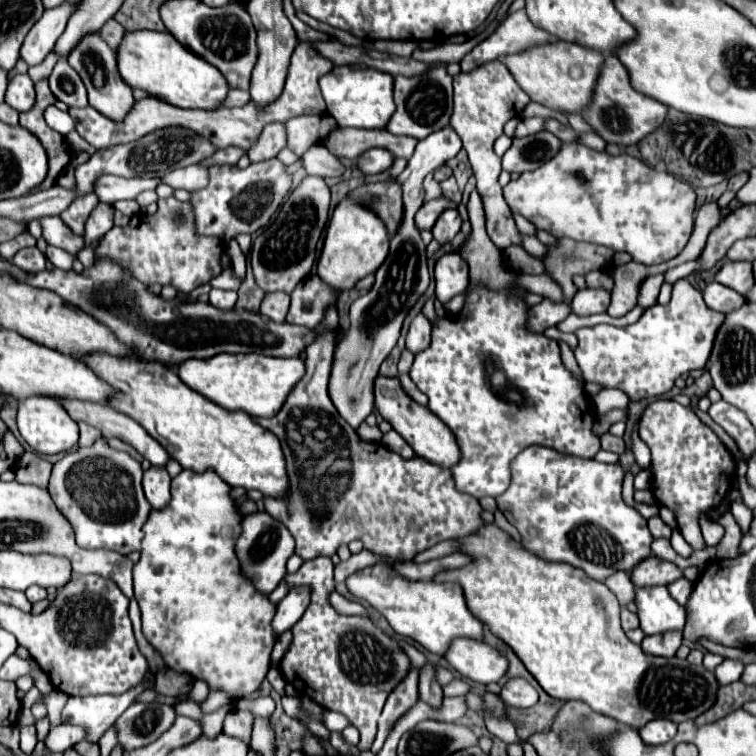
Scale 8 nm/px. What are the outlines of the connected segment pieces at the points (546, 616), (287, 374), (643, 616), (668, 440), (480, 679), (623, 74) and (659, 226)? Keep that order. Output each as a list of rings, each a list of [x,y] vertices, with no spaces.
[[[485,525],[477,535],[465,537],[461,543],[463,553],[477,555],[477,563],[449,571],[449,575],[441,575],[441,581],[461,583],[473,615],[487,623],[491,633],[515,651],[527,671],[553,699],[583,701],[593,711],[609,715],[617,723],[633,729],[641,729],[653,719],[667,719],[673,723],[693,721],[715,705],[719,683],[711,671],[703,665],[691,665],[687,659],[647,655],[639,645],[627,639],[619,625],[619,601],[605,583],[589,579],[585,571],[569,563],[545,561],[523,547],[509,545],[509,535],[497,525]]]
[[[221,353],[215,355],[213,359],[187,359],[185,363],[179,365],[177,375],[185,385],[197,389],[201,395],[205,395],[207,399],[215,401],[217,405],[229,411],[243,409],[253,417],[273,417],[279,413],[293,387],[305,377],[305,361],[301,357],[267,357],[261,353],[237,353],[237,355]]]
[[[635,587],[635,605],[645,635],[685,627],[685,609],[669,595],[667,587]]]
[[[659,399],[645,409],[639,435],[651,449],[651,491],[657,503],[675,513],[685,541],[693,549],[703,549],[705,541],[701,537],[699,519],[711,509],[717,509],[735,485],[737,473],[733,455],[711,427],[689,407],[673,399]]]
[[[457,639],[445,659],[463,677],[483,685],[497,683],[509,669],[507,657],[501,655],[495,647],[469,639]]]
[[[607,55],[599,81],[597,81],[597,87],[595,87],[593,103],[587,107],[587,111],[583,111],[583,117],[585,117],[585,121],[589,121],[595,127],[597,135],[603,137],[607,143],[617,143],[617,145],[625,147],[625,145],[637,145],[643,137],[647,137],[657,127],[661,127],[667,119],[667,107],[663,103],[635,91],[631,87],[629,73],[621,65],[621,61],[615,55]]]
[[[563,143],[549,163],[541,165],[537,171],[523,173],[513,185],[505,185],[503,191],[511,211],[521,213],[535,227],[545,229],[555,237],[567,235],[577,241],[613,247],[613,251],[627,251],[633,261],[643,265],[661,265],[677,257],[693,231],[695,191],[691,185],[679,181],[671,173],[655,171],[627,153],[615,157],[605,151],[589,149],[583,143]]]

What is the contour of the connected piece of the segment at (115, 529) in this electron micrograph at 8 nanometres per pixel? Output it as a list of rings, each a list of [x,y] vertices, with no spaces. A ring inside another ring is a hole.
[[[99,437],[89,447],[79,447],[75,453],[67,453],[53,465],[49,493],[71,523],[79,547],[109,549],[121,555],[141,549],[141,529],[151,511],[151,505],[143,495],[141,477],[141,463],[129,453],[109,447],[105,437]]]

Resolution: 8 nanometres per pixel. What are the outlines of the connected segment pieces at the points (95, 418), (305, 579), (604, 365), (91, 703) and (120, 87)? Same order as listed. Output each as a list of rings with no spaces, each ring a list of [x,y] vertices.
[[[61,401],[67,413],[75,421],[85,421],[97,427],[107,437],[117,437],[131,447],[135,447],[151,465],[165,467],[169,463],[167,451],[129,415],[113,407],[89,407],[89,403],[65,403]]]
[[[329,557],[305,561],[297,573],[285,575],[284,581],[290,590],[295,587],[307,587],[311,591],[311,603],[307,611],[303,613],[303,617],[291,629],[293,633],[291,645],[279,663],[283,679],[289,685],[293,685],[299,691],[299,695],[309,697],[311,701],[319,703],[323,709],[345,715],[349,723],[355,725],[361,733],[359,749],[369,749],[373,743],[373,735],[377,731],[377,719],[381,715],[385,699],[389,691],[393,691],[393,687],[403,679],[405,671],[409,669],[407,655],[371,619],[347,617],[333,609],[333,605],[329,603],[329,595],[333,593],[333,561]]]
[[[681,279],[673,285],[673,295],[667,305],[653,305],[645,309],[639,321],[633,325],[579,329],[575,333],[579,339],[575,359],[585,381],[623,389],[631,401],[663,395],[673,387],[677,377],[705,367],[713,347],[713,335],[717,333],[721,319],[723,313],[709,309],[701,297],[701,291],[689,281]]]
[[[145,677],[141,683],[121,695],[95,695],[95,697],[69,697],[63,707],[63,723],[83,725],[89,731],[91,743],[97,743],[101,735],[117,721],[117,717],[135,699],[155,683],[153,677]]]
[[[99,33],[85,35],[69,53],[67,63],[79,73],[83,79],[87,93],[89,93],[89,105],[101,111],[103,115],[109,115],[109,119],[121,121],[123,115],[127,115],[129,107],[133,107],[135,99],[131,95],[131,87],[125,83],[125,79],[119,75],[117,69],[117,53],[99,37]]]

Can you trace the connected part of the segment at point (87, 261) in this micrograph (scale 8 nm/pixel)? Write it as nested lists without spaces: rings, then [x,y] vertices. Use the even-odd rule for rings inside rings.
[[[101,239],[94,241],[90,247],[85,248],[78,253],[77,258],[82,262],[85,268],[89,268],[93,265],[95,249],[97,248],[97,245],[99,245],[100,241]]]

